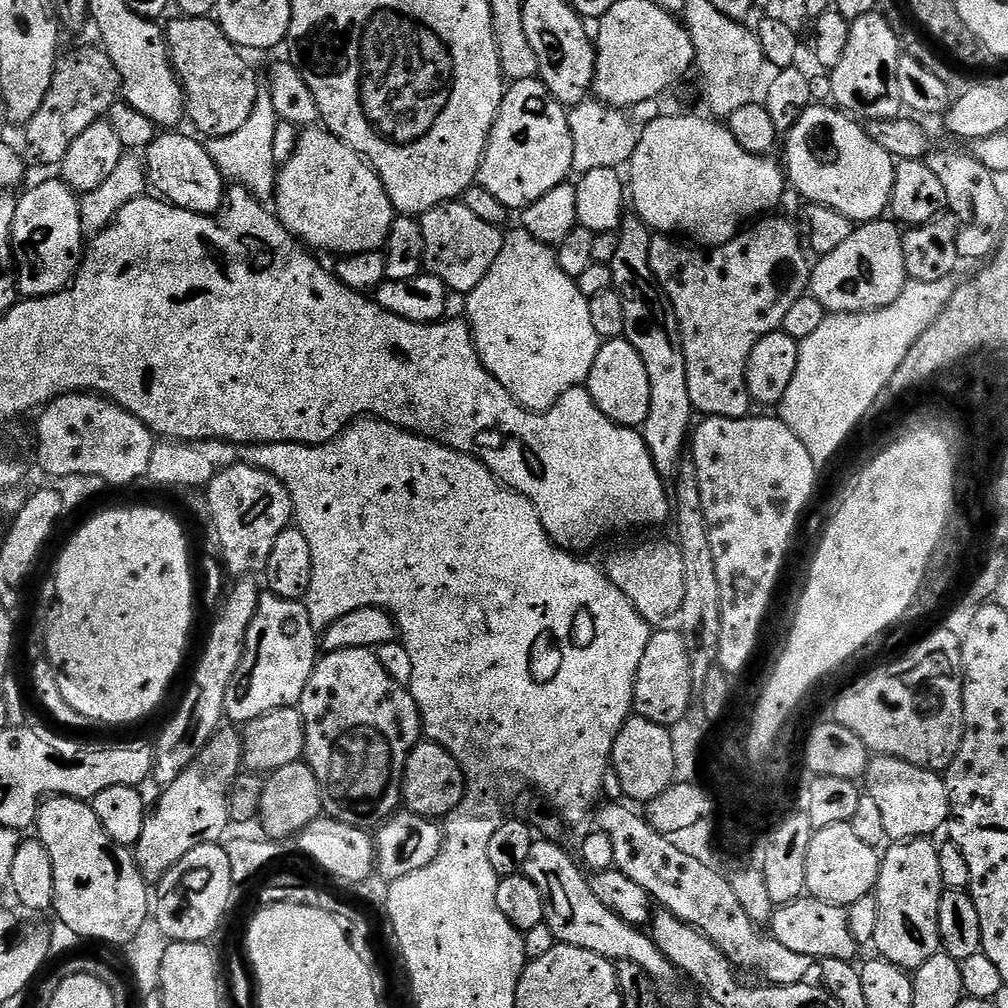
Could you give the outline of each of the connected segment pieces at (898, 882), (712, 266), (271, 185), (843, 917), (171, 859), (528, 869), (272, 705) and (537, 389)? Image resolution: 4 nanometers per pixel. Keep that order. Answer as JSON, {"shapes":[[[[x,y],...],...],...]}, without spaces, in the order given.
{"shapes":[[[[928,838],[892,842],[883,849],[880,857],[880,873],[874,889],[878,902],[878,930],[874,930],[872,944],[883,959],[894,962],[894,966],[915,970],[941,951],[938,930],[938,906],[946,891],[942,882],[942,870],[938,867],[938,847]]],[[[783,215],[775,216],[753,223],[747,230],[741,231],[739,236],[717,248],[701,250],[668,234],[653,235],[650,242],[650,266],[678,318],[682,350],[686,354],[686,382],[690,386],[690,402],[701,417],[721,416],[742,420],[749,415],[748,404],[753,403],[746,382],[750,354],[766,334],[783,329],[790,306],[794,306],[794,302],[798,302],[798,298],[809,291],[810,256],[802,243],[801,229],[783,220],[788,219]]],[[[261,94],[250,110],[250,118],[234,134],[218,136],[207,141],[206,147],[214,166],[224,175],[225,181],[250,190],[261,202],[268,202],[276,195],[278,165],[274,158],[274,130],[282,121],[276,115],[271,95]]],[[[801,898],[781,904],[772,913],[770,935],[786,950],[794,950],[794,954],[802,954],[813,961],[822,958],[838,958],[849,962],[857,958],[858,945],[854,934],[850,934],[847,907],[830,902],[822,902],[811,898]]],[[[221,727],[200,751],[198,758],[194,758],[174,782],[166,785],[156,808],[154,804],[149,811],[142,826],[142,838],[138,838],[134,849],[136,864],[145,878],[159,881],[175,864],[182,862],[194,846],[218,844],[225,839],[224,831],[230,828],[228,798],[243,768],[243,735],[235,727]]],[[[547,838],[533,839],[530,855],[522,869],[523,875],[538,886],[543,900],[544,923],[553,931],[557,943],[591,950],[613,962],[634,962],[646,972],[657,989],[674,987],[678,973],[676,967],[660,953],[660,945],[655,944],[651,935],[643,929],[626,923],[609,907],[599,902],[577,861],[574,858],[573,861],[567,850],[561,846],[561,843]]],[[[271,594],[261,595],[260,605],[254,614],[254,622],[250,622],[250,630],[246,634],[242,662],[226,690],[225,717],[233,725],[243,726],[251,720],[269,716],[274,710],[297,707],[302,698],[302,690],[306,690],[306,682],[310,682],[310,674],[317,659],[318,630],[310,622],[307,603],[278,598]]],[[[516,226],[516,229],[510,231],[504,237],[504,245],[498,254],[498,258],[494,258],[494,266],[490,266],[490,271],[486,274],[486,278],[482,278],[482,282],[478,282],[478,286],[474,286],[474,290],[467,293],[468,300],[468,316],[467,323],[472,330],[472,340],[476,344],[476,349],[480,355],[480,361],[486,366],[486,370],[490,375],[503,386],[519,404],[528,409],[530,412],[545,413],[549,408],[553,408],[558,402],[558,398],[562,398],[562,394],[566,394],[566,390],[581,387],[587,381],[590,370],[594,366],[594,358],[598,358],[598,350],[602,343],[598,330],[594,330],[594,321],[590,318],[590,306],[588,300],[582,294],[582,290],[578,290],[575,279],[566,274],[566,270],[562,270],[562,266],[558,266],[558,258],[556,257],[556,248],[538,242],[529,234],[523,226]]]]}

